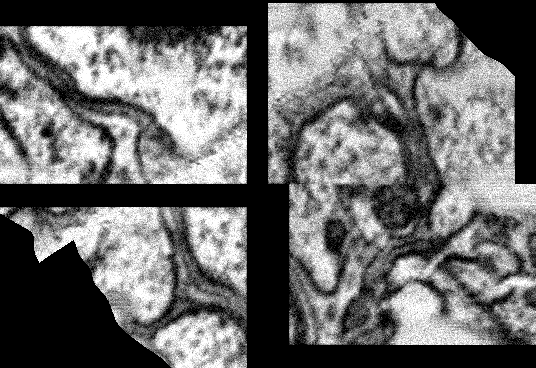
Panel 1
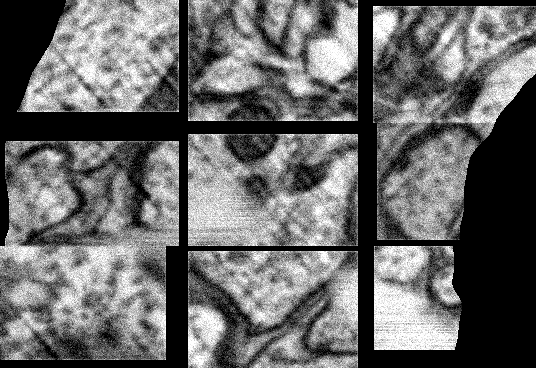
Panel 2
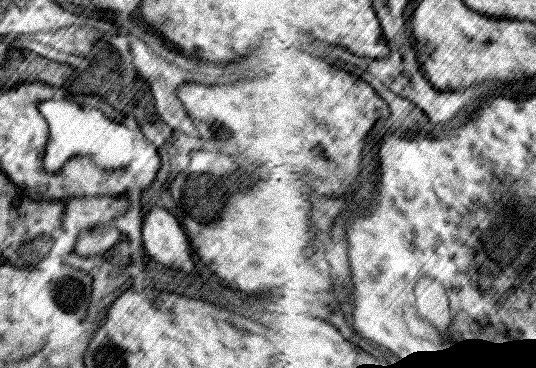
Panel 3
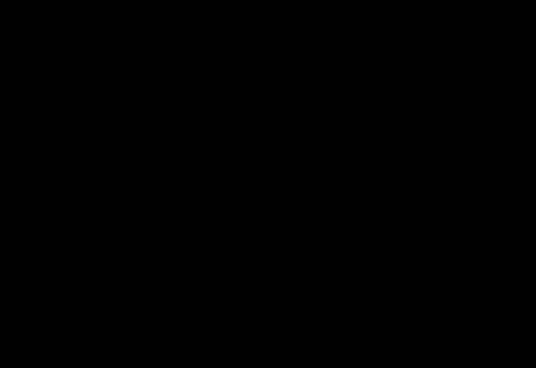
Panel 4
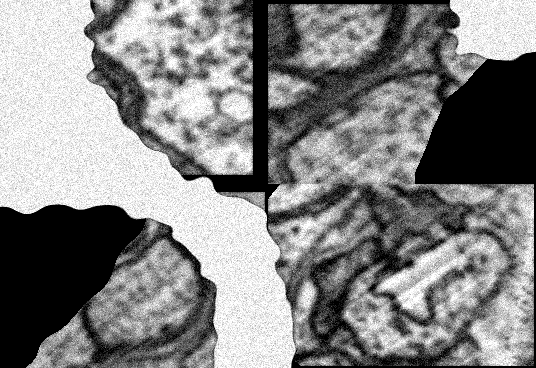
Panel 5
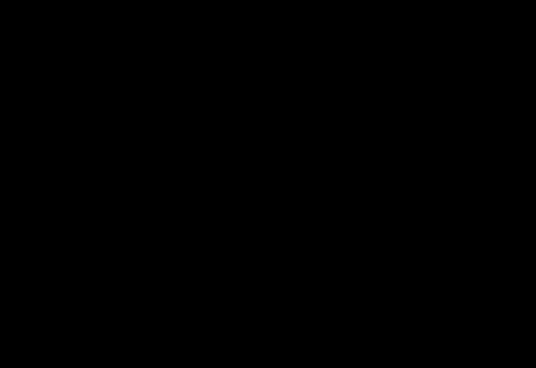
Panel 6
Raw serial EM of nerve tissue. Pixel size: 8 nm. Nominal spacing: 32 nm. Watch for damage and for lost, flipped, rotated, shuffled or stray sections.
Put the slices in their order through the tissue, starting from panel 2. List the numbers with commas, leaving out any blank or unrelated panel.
2, 1, 3, 5

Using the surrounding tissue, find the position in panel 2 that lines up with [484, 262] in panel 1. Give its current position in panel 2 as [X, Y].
[255, 21]

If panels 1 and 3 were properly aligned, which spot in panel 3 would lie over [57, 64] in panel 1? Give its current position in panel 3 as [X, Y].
[532, 96]

